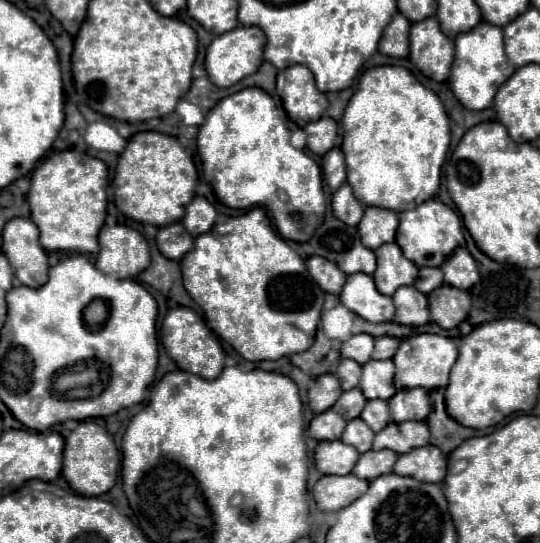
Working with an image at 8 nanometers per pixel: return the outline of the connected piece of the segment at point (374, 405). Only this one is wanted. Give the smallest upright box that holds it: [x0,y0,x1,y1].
[361,399,389,433]

